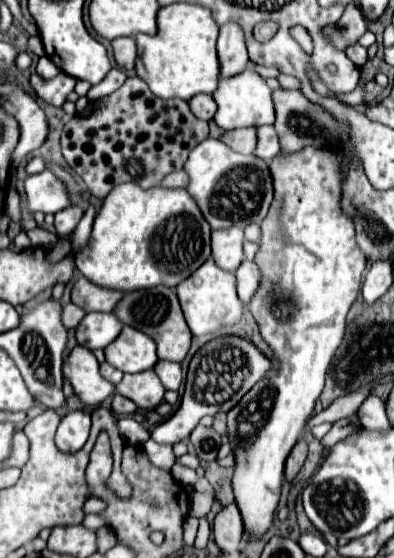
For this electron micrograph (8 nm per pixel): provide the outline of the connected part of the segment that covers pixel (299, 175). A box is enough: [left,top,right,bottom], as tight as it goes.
[227,147,367,537]

